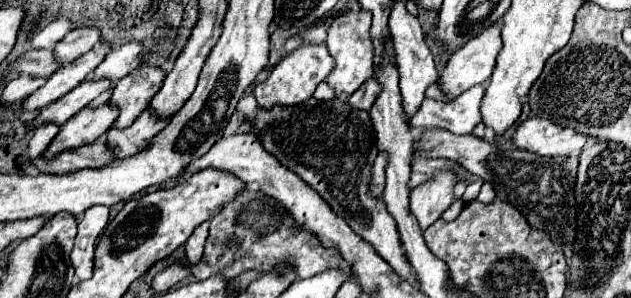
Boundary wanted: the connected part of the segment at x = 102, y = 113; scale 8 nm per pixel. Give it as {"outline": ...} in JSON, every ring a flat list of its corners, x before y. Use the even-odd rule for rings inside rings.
{"outline":[[103,103,97,109,89,107,81,109,61,127,53,143,47,147,45,157,53,157,65,149,75,149,95,141,113,127,115,119,117,119,117,109,113,109,113,105,109,103]]}

